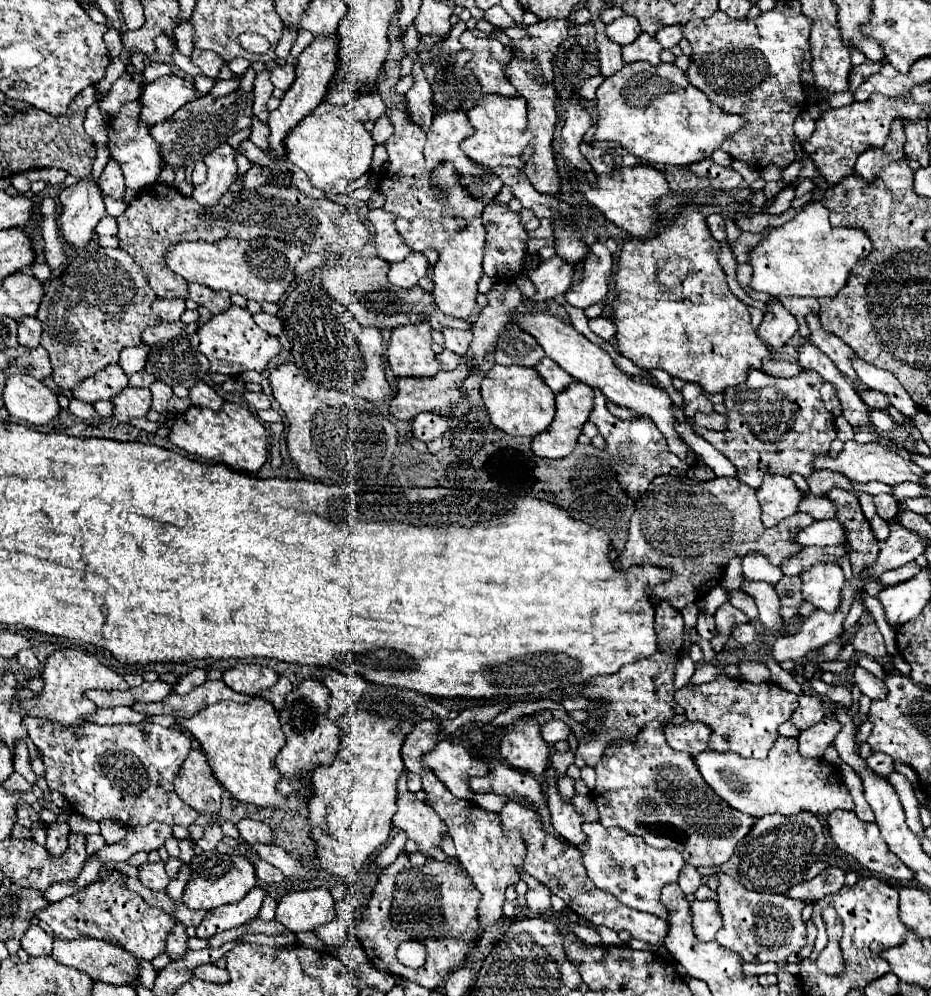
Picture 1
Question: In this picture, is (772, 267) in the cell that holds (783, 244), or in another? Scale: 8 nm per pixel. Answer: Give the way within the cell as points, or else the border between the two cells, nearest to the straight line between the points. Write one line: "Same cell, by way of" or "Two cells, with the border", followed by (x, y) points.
Same cell, by way of (778, 256)

